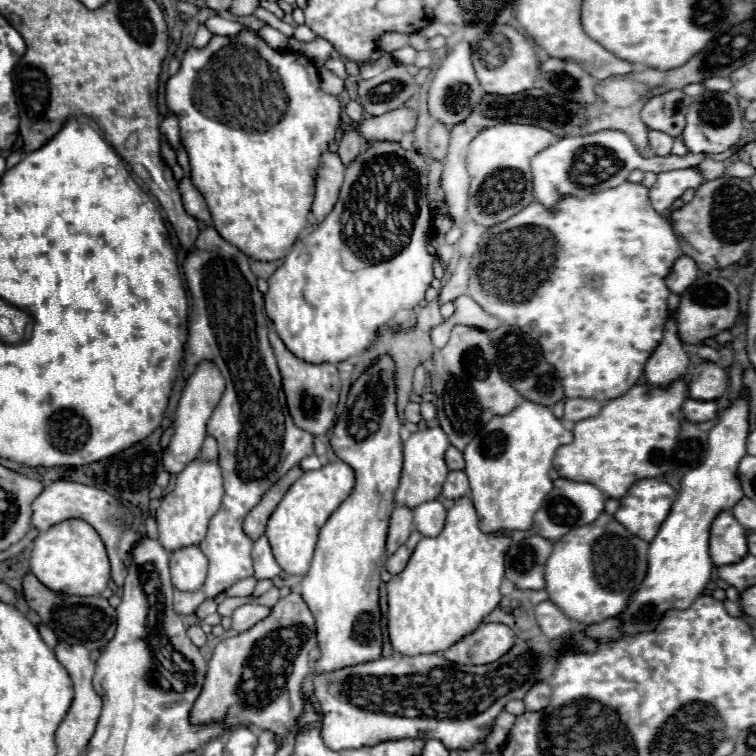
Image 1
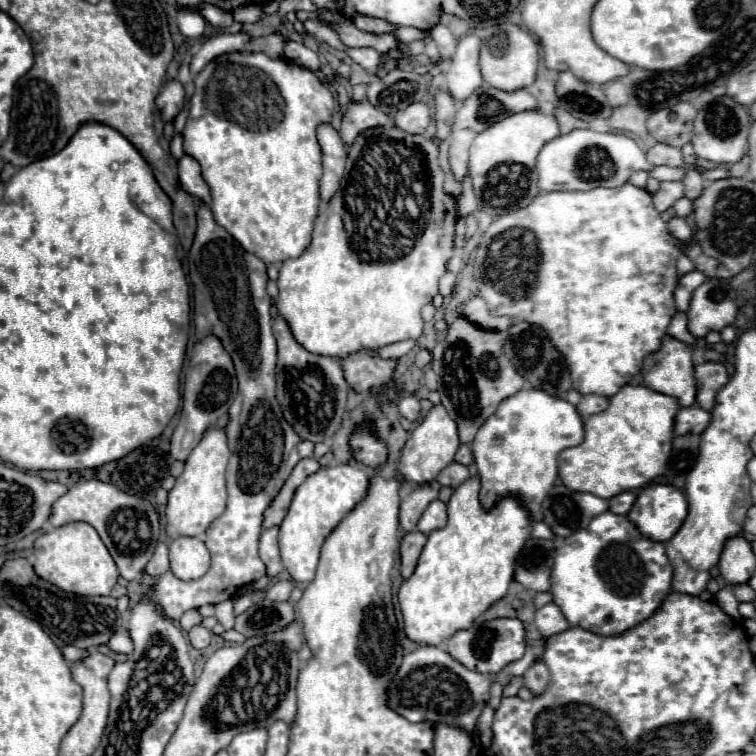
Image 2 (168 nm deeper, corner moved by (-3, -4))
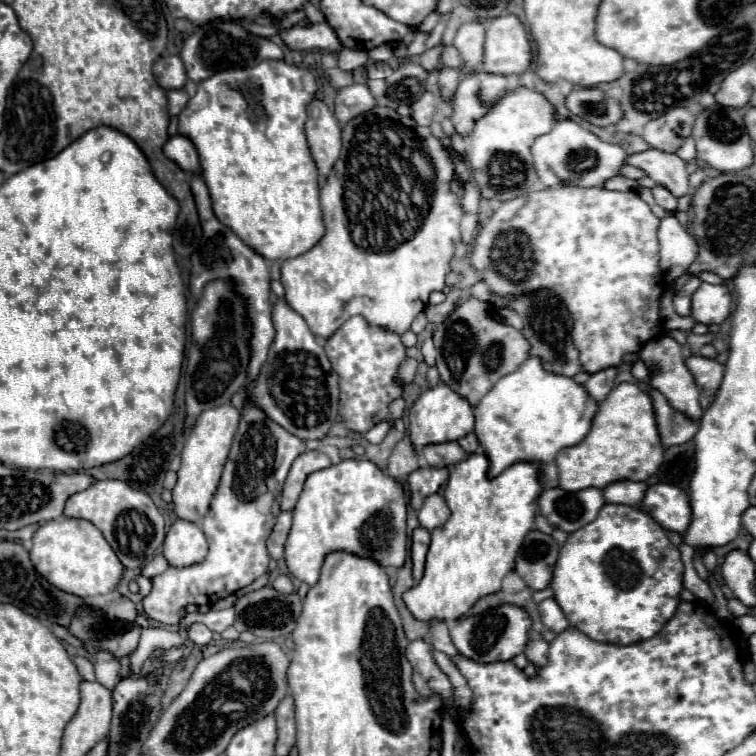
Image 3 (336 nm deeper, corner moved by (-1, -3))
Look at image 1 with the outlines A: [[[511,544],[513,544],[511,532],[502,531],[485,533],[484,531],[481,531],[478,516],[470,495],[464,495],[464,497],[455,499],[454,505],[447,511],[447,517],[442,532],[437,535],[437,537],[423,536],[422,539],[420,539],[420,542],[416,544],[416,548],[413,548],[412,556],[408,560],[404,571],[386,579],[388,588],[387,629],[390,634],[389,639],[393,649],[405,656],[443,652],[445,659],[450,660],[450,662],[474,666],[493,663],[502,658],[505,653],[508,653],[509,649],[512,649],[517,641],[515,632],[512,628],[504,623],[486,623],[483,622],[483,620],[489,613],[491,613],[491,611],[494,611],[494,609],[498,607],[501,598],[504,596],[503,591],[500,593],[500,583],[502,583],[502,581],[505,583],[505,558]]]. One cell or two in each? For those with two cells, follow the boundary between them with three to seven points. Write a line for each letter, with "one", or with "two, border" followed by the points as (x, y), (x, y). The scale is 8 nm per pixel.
A: two, border (483, 622), (459, 638), (443, 652)

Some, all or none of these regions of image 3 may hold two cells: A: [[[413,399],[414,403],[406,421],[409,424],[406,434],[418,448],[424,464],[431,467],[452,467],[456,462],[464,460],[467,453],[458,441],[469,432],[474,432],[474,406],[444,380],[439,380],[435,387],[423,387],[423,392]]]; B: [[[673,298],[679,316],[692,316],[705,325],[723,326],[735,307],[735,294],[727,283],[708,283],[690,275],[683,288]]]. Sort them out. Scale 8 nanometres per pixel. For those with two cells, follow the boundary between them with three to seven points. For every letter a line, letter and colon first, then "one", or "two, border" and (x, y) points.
A: two, border (457, 441), (441, 440), (438, 443), (426, 443), (418, 449)
B: two, border (702, 281), (691, 297), (690, 314)

